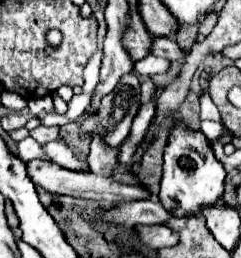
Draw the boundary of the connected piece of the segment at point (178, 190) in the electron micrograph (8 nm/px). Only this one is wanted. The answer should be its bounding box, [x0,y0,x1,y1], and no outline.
[159,124,225,218]

